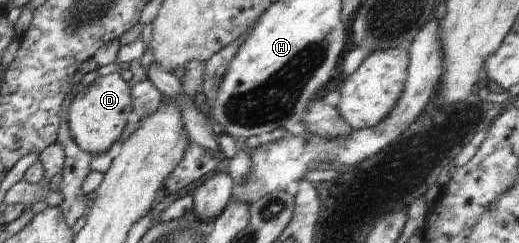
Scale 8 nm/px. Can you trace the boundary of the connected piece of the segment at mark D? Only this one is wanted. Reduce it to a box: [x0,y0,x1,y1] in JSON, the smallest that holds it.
[67,73,133,155]

